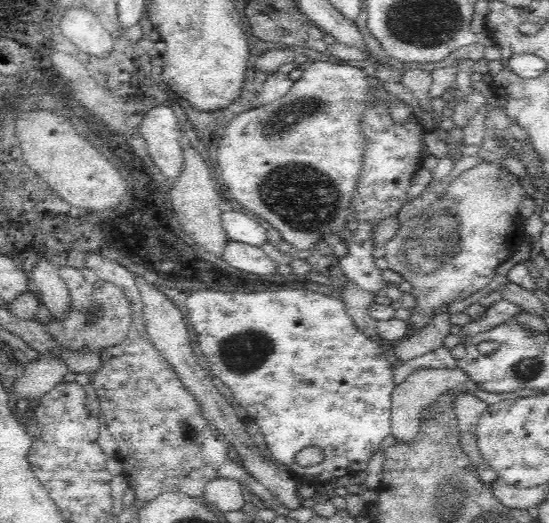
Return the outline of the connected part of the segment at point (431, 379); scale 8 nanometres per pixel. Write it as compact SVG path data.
M421 368L411 372L402 384L396 386L395 390L393 390L393 396L391 396L393 404L393 408L391 409L391 428L392 435L396 440L398 442L411 442L411 438L413 438L417 430L419 430L423 412L429 410L429 408L449 390L463 387L467 379L465 371L459 368L455 368L455 370Z

